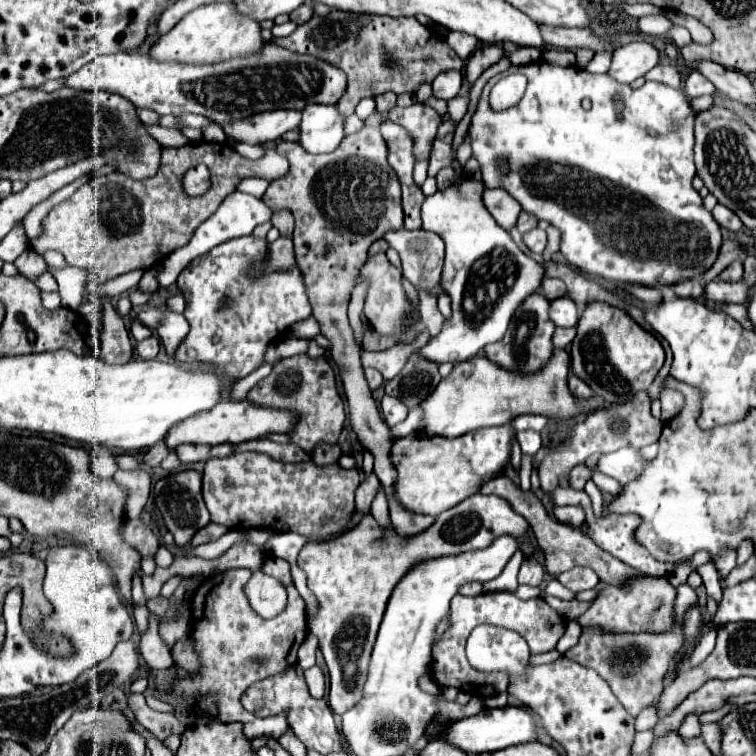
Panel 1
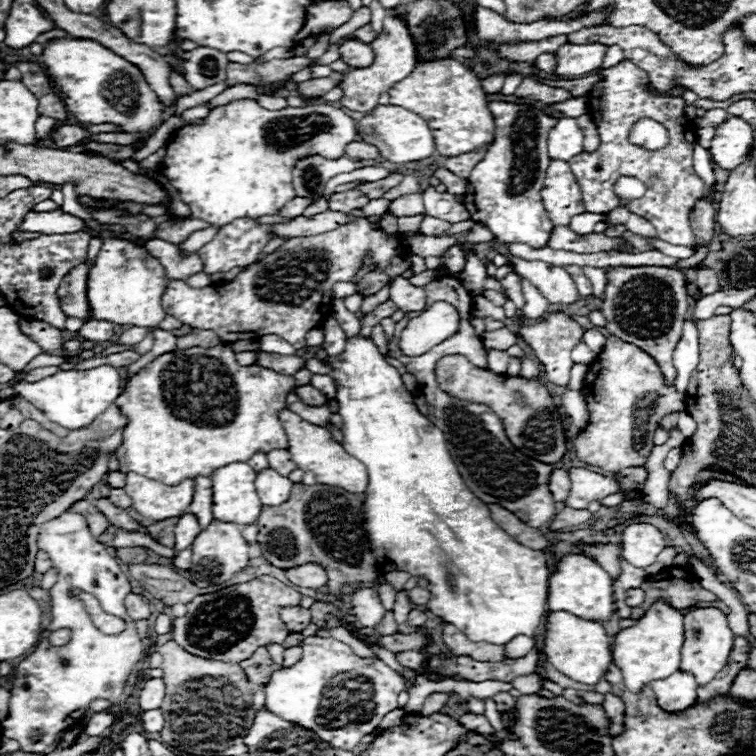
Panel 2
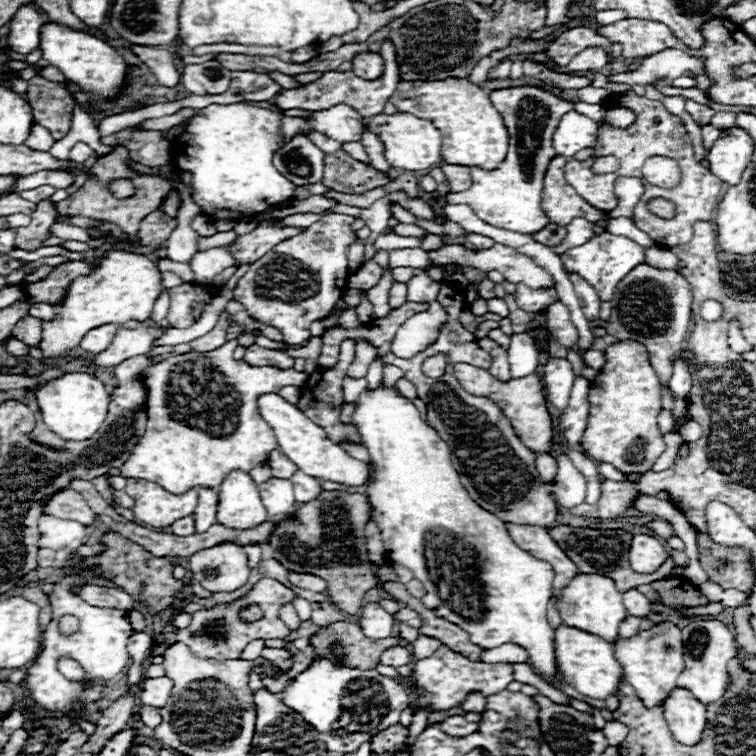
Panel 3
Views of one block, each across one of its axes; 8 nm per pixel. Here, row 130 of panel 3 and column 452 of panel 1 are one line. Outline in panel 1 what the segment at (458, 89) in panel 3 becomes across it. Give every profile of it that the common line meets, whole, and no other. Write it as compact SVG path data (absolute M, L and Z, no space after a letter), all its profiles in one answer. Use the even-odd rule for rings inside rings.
M504 424L480 428L454 440L420 438L418 432L406 438L396 438L390 448L390 460L398 474L394 480L396 500L408 508L408 512L430 516L438 516L440 512L460 504L468 496L476 494L486 480L504 472L510 458L512 436L514 428Z

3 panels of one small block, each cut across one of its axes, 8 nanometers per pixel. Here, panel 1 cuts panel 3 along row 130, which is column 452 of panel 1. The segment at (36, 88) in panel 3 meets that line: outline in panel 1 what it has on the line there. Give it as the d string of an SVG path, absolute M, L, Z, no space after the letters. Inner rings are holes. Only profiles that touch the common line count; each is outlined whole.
M332 10L328 16L314 16L306 24L300 24L296 32L286 38L272 38L272 44L328 60L328 64L334 64L346 74L348 86L336 104L344 118L354 114L356 104L366 96L376 96L386 90L396 94L414 92L420 82L432 82L444 70L464 68L464 60L440 38L434 38L414 16L392 18Z

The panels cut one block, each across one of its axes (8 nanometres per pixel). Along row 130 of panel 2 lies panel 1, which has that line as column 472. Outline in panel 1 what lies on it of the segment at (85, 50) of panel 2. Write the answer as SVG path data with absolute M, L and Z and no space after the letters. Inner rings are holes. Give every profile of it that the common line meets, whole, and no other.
M544 60L526 64L526 66L510 66L506 72L508 74L524 74L528 78L524 98L516 106L508 108L506 112L494 112L490 108L490 102L488 102L488 94L500 78L500 76L494 76L486 82L484 92L480 96L480 102L478 102L478 108L472 116L472 124L470 124L472 156L480 162L482 180L486 184L486 188L504 188L512 198L516 198L520 202L520 206L526 212L534 214L538 220L548 220L552 226L556 226L562 234L560 252L566 258L566 262L580 268L582 272L586 272L590 276L602 276L606 280L614 280L614 282L622 282L622 284L664 288L664 286L674 286L682 280L700 278L708 268L712 268L712 264L718 258L720 244L722 244L722 232L720 232L720 226L716 226L716 220L712 218L712 214L702 206L700 194L692 188L692 178L696 176L696 168L694 168L694 160L692 160L694 112L692 112L688 98L684 96L682 90L670 88L670 86L660 84L660 82L646 82L642 88L632 90L628 84L620 84L620 82L614 84L614 80L608 74L592 74L592 72L586 72L586 70L574 68L574 66L562 68L562 66L556 66L552 62L544 62ZM614 94L624 96L626 108L624 108L622 116L614 114L614 104L612 104ZM500 158L508 158L508 162L510 162L510 174L504 178L496 172L496 162Z

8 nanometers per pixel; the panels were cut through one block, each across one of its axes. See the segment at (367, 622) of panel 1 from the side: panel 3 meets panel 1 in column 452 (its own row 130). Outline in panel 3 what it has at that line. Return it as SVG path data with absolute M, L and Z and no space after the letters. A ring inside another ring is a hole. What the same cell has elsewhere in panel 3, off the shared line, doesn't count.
M532 86L494 90L490 92L490 100L494 108L500 112L500 116L504 116L502 120L508 130L506 158L494 170L482 170L478 166L470 168L472 186L464 192L448 194L444 200L448 204L470 206L480 220L484 220L486 224L494 224L496 228L520 234L536 234L550 224L540 202L542 202L542 188L544 188L542 180L546 168L550 160L556 156L552 148L552 134L560 118L566 112L570 112L574 104Z

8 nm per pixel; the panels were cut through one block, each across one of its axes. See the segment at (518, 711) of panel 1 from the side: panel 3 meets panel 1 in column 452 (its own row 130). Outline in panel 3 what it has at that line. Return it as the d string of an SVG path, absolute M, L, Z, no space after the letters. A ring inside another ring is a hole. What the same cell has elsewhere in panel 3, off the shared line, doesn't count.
M732 126L722 130L722 136L708 150L706 160L710 162L712 174L718 176L724 184L732 186L738 184L744 168L750 164L752 152L754 152L752 136L746 130Z

